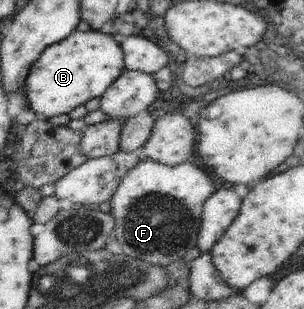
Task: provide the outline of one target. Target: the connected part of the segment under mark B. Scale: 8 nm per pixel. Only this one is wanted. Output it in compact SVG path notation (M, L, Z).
M91 28L86 32L74 29L64 40L44 49L30 67L24 85L32 110L49 119L68 114L96 96L100 98L124 70L123 50L113 34L100 29Z

